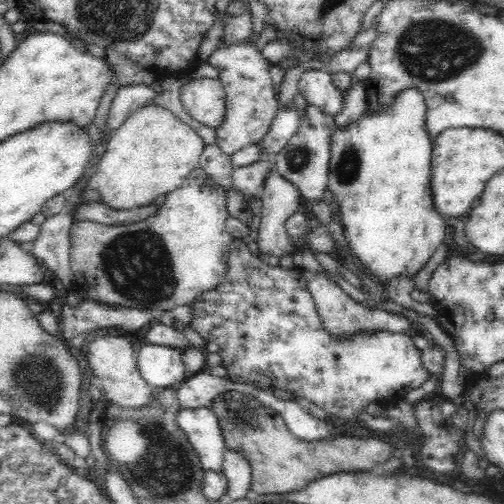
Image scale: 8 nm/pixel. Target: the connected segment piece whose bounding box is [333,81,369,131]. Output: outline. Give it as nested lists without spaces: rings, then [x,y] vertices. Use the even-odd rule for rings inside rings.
[[[359,81],[358,83],[351,83],[350,90],[345,92],[345,108],[335,114],[334,125],[335,130],[344,131],[350,127],[355,121],[358,121],[360,116],[365,112],[368,104],[368,90],[369,84],[367,82]]]

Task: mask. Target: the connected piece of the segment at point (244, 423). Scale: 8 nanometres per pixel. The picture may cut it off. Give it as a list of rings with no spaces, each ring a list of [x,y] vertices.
[[[224,392],[214,398],[210,409],[216,413],[216,419],[222,429],[226,449],[242,451],[252,467],[250,490],[264,494],[286,494],[306,488],[320,477],[339,472],[370,472],[376,464],[392,458],[394,443],[382,442],[376,438],[338,438],[326,437],[322,440],[306,442],[296,438],[287,427],[284,419],[264,406],[257,398]]]

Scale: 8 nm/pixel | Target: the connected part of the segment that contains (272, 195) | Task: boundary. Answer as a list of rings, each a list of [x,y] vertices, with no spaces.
[[[274,170],[264,178],[261,225],[254,240],[261,254],[280,257],[295,252],[284,225],[288,217],[299,210],[300,197],[296,186]]]

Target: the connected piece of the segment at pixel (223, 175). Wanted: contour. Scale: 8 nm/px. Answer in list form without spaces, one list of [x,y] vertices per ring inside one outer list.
[[[207,144],[200,155],[199,167],[226,192],[233,186],[233,164],[230,155],[224,154],[216,144]]]

